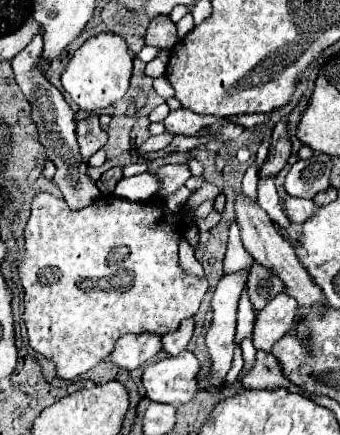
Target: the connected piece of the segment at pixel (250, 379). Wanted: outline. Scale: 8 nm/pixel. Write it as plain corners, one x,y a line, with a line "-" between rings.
257,351
255,355
255,363
253,367
243,375
241,383
245,389
271,389
271,387
285,387
293,393
301,393
305,395
303,391
299,391
297,387
293,387
281,373
279,369
279,363
275,361
275,357
271,353
265,353
265,351

